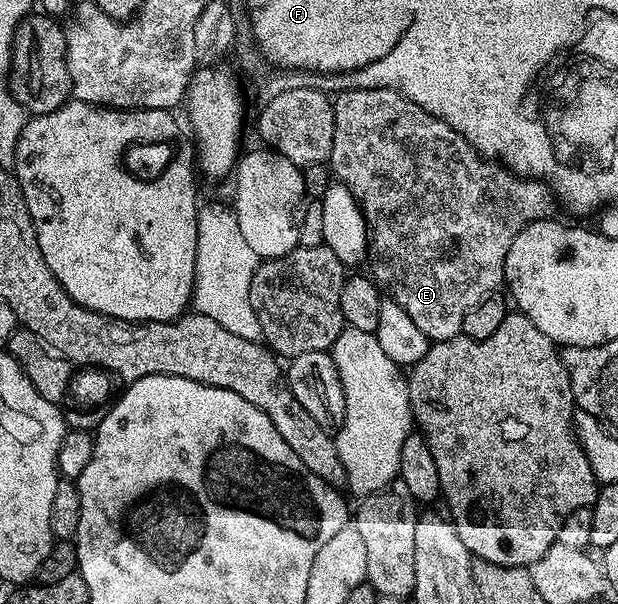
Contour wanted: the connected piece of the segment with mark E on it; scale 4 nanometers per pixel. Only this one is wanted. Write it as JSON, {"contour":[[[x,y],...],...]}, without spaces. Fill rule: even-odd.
{"contour":[[[366,88],[365,90],[349,90],[348,92],[340,92],[334,97],[333,103],[335,109],[333,110],[333,150],[331,151],[331,158],[329,167],[335,171],[334,179],[340,184],[344,184],[349,191],[359,201],[363,216],[367,220],[367,227],[369,229],[369,244],[373,249],[373,256],[375,252],[375,272],[373,271],[374,279],[377,281],[380,289],[385,290],[386,295],[394,300],[396,304],[401,306],[401,310],[405,310],[405,314],[409,314],[409,318],[413,318],[413,326],[417,326],[417,330],[421,330],[421,334],[427,336],[428,341],[434,342],[436,340],[448,340],[454,336],[460,335],[463,330],[463,323],[465,322],[465,314],[469,314],[469,310],[473,310],[473,306],[477,306],[481,301],[486,300],[488,296],[496,291],[495,287],[504,283],[503,267],[505,266],[505,254],[509,254],[509,246],[513,246],[513,238],[517,238],[517,234],[521,234],[521,230],[525,226],[529,226],[535,220],[545,220],[552,215],[551,212],[557,205],[557,196],[550,184],[544,182],[539,178],[532,178],[530,176],[518,176],[516,172],[512,172],[510,168],[486,157],[479,153],[477,149],[470,144],[464,136],[457,130],[453,130],[453,126],[449,126],[449,122],[441,122],[441,118],[437,118],[433,114],[429,114],[425,110],[421,110],[421,106],[417,106],[417,102],[413,102],[409,98],[405,98],[401,93],[395,91],[394,88]]]}

